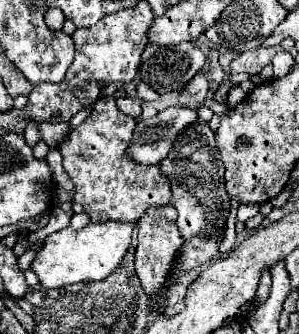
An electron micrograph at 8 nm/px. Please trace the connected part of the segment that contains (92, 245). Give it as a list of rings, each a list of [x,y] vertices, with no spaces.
[[[89,223],[87,227],[75,231],[73,227],[65,227],[57,233],[45,237],[41,251],[31,263],[31,271],[39,277],[41,287],[61,289],[65,285],[73,285],[79,281],[99,281],[111,275],[119,265],[123,255],[131,245],[133,223]]]

